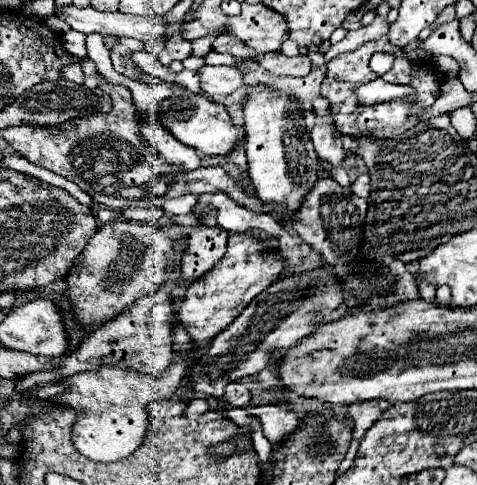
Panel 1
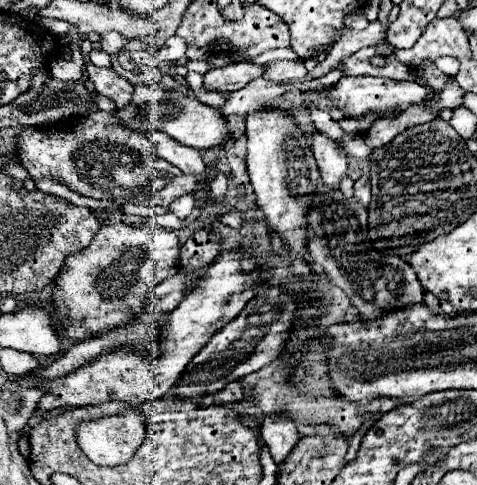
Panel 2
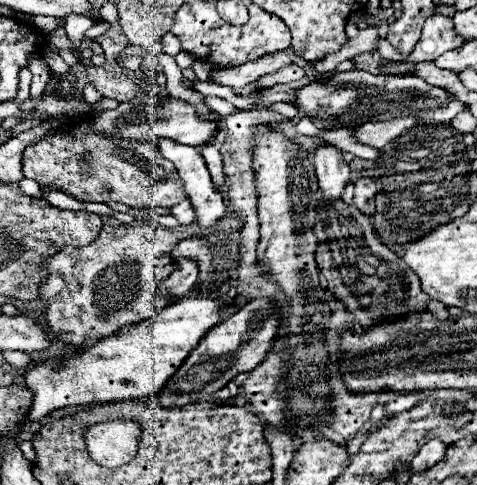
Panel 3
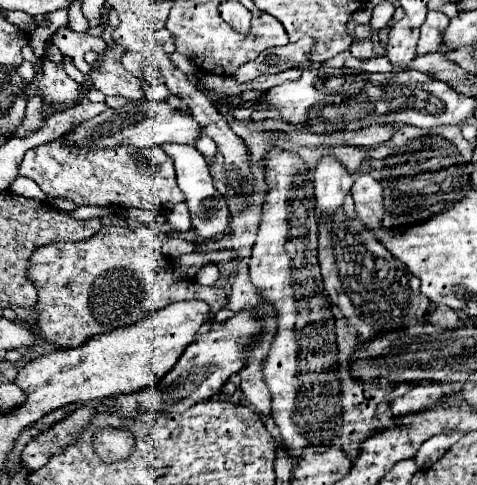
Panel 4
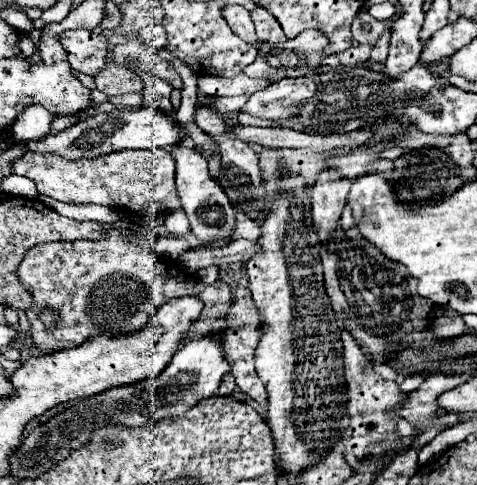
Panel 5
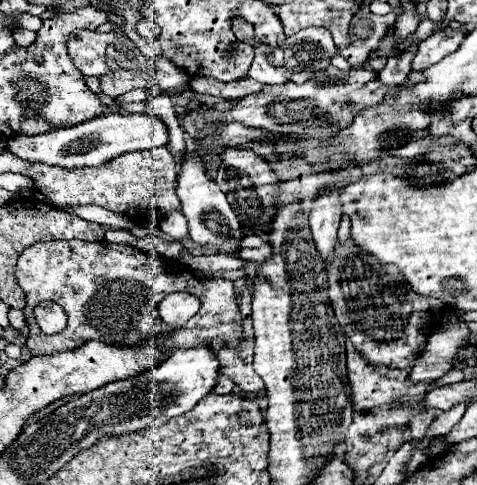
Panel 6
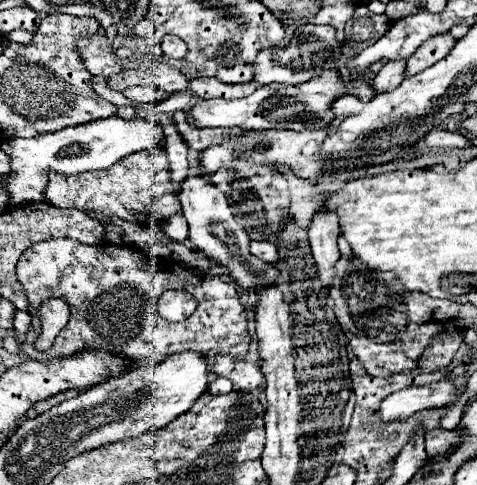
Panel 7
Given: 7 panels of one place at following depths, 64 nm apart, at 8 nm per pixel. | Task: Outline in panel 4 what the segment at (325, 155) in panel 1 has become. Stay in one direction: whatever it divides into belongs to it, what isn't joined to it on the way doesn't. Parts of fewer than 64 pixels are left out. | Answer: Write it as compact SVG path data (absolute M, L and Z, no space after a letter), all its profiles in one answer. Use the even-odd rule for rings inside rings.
M324 156L314 172L314 200L322 214L336 214L352 188L346 168L332 156Z

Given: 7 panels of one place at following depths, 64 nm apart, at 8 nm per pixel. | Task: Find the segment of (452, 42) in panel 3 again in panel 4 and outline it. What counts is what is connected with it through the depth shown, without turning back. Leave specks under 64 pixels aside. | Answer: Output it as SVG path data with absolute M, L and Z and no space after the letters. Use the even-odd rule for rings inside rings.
M428 12L422 28L420 28L420 40L418 40L418 56L428 52L440 52L442 50L442 32L448 26L448 16L444 12Z

